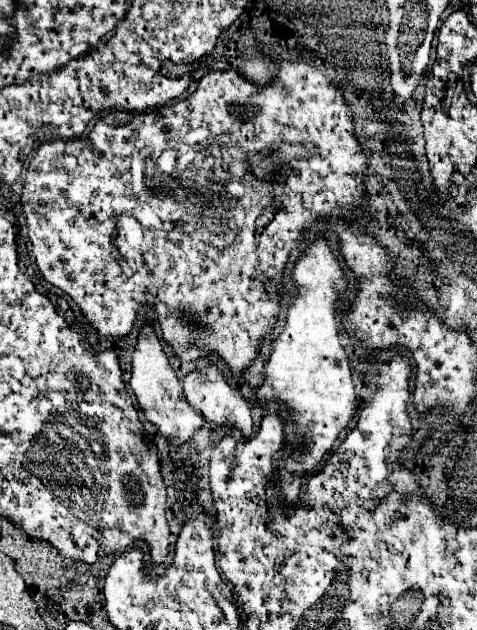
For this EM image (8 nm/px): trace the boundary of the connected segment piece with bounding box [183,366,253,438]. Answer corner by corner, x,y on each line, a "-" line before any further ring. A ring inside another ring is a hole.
207,366
203,370
195,370
183,378
183,390
189,406
197,410
207,422
213,422
217,426
227,426
227,428
237,428
241,430
243,438
249,438
253,432
253,422
251,422
251,406
249,402
241,396
239,388
229,384
221,370
215,366

